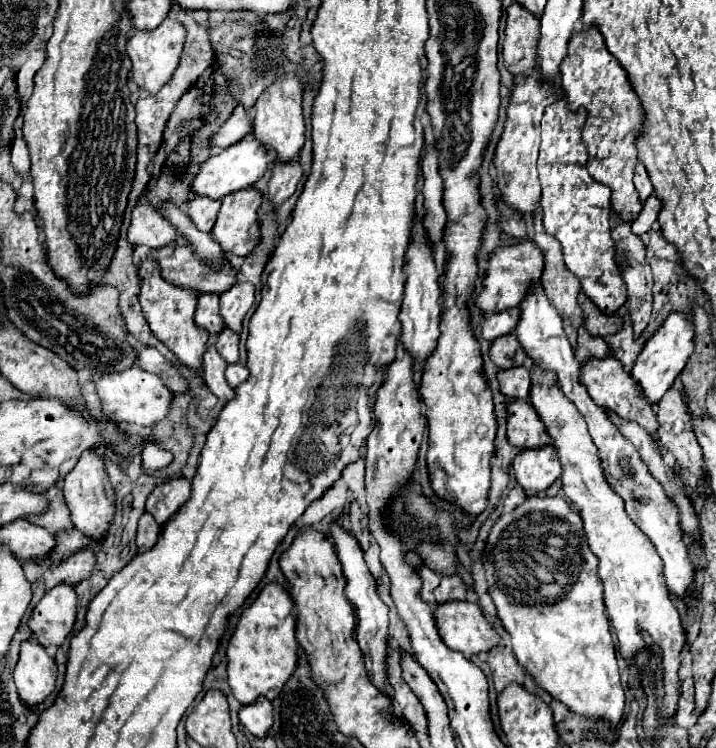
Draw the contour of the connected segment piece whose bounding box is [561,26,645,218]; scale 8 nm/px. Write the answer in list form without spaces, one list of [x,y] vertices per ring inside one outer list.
[[[597,26],[579,30],[569,40],[569,50],[561,62],[563,90],[567,107],[572,112],[581,107],[587,109],[589,116],[583,128],[583,142],[589,152],[587,170],[599,182],[613,190],[611,206],[621,218],[635,218],[641,210],[639,194],[633,186],[633,174],[637,164],[637,136],[643,128],[643,108],[633,92],[625,70],[605,48],[605,40]]]

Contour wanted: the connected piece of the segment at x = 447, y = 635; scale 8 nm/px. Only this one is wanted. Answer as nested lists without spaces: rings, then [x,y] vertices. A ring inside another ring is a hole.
[[[445,602],[435,610],[443,642],[467,658],[499,646],[499,634],[477,602]]]

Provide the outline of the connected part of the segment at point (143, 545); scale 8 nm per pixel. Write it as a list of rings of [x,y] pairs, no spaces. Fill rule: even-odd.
[[[143,514],[139,518],[139,530],[137,530],[137,548],[139,550],[147,550],[153,548],[157,538],[159,538],[161,526],[155,522],[155,518],[151,518],[151,514]]]

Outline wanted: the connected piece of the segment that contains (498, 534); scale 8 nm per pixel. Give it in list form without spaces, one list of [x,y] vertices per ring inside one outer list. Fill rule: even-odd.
[[[527,497],[513,514],[503,514],[491,528],[485,544],[483,566],[489,594],[497,606],[497,618],[511,634],[515,658],[531,674],[533,682],[555,700],[563,702],[569,710],[591,718],[605,718],[609,726],[615,728],[625,710],[625,692],[619,682],[615,646],[609,620],[605,616],[597,558],[587,546],[581,516],[575,514],[563,498]],[[555,520],[565,522],[565,534],[555,534]]]

